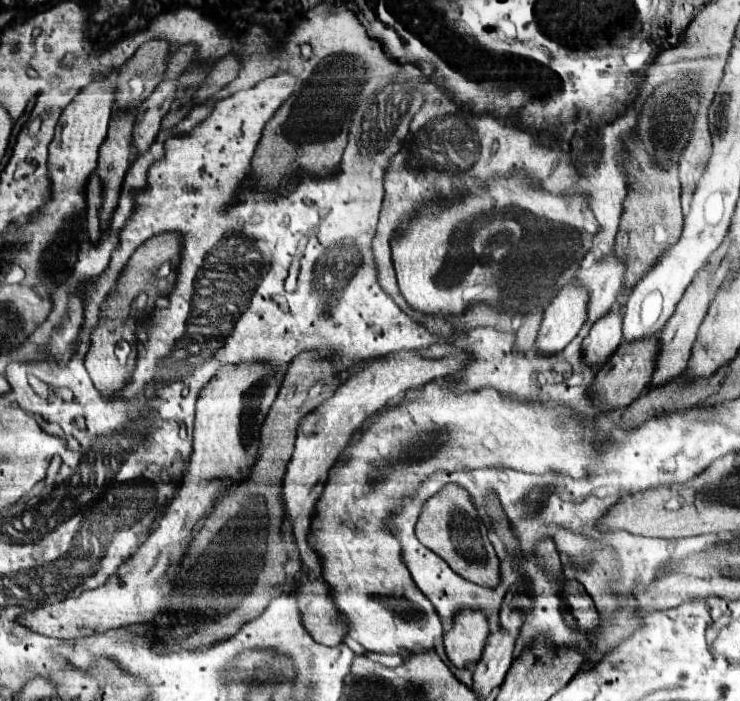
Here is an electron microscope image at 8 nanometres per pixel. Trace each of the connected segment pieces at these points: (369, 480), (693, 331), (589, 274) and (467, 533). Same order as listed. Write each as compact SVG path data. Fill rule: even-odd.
M426 386L418 402L402 402L402 406L388 408L352 446L344 450L346 462L330 470L330 478L318 502L310 546L324 562L324 578L332 586L338 610L346 616L350 626L348 634L356 642L368 652L398 654L402 660L410 660L414 654L434 650L434 642L444 636L436 608L418 590L410 572L402 566L402 558L398 558L398 540L392 534L386 534L386 514L394 510L394 502L400 502L402 494L410 494L418 482L424 482L436 470L454 472L458 468L504 466L530 474L562 472L574 478L586 476L588 456L596 448L596 422L582 416L568 416L568 410L570 408L564 406L508 402L490 388L480 390L478 394L456 396L450 394L450 390L442 390L442 386ZM346 522L352 522L356 530L348 528Z
M710 262L704 270L700 270L692 282L692 286L686 290L686 294L682 296L682 300L678 302L678 310L674 312L674 316L670 318L670 322L664 326L662 334L658 336L658 342L660 342L660 350L658 350L658 356L656 356L656 366L654 366L654 374L652 374L652 380L648 384L648 390L652 388L660 388L672 380L676 380L684 370L686 370L686 364L688 364L688 358L690 358L690 352L692 352L692 344L696 340L696 334L698 334L698 328L708 312L708 306L710 306L710 278L714 276L716 272L716 264Z
M616 254L606 256L596 264L592 264L590 268L580 270L576 274L576 282L590 296L586 324L592 326L614 306L622 290L622 274L624 274L624 264Z
M446 484L424 502L416 524L416 536L426 548L444 558L448 566L452 566L452 570L462 578L480 586L494 588L500 584L500 558L488 538L484 520L476 512L478 510L468 490L458 484Z

